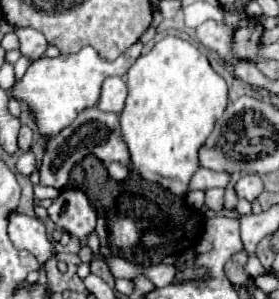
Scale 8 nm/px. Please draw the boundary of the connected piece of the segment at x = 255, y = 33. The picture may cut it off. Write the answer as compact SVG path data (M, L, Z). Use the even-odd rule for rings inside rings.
M243 20L241 26L233 34L233 52L239 60L253 58L255 48L259 48L259 40L263 34L263 26L257 20Z

